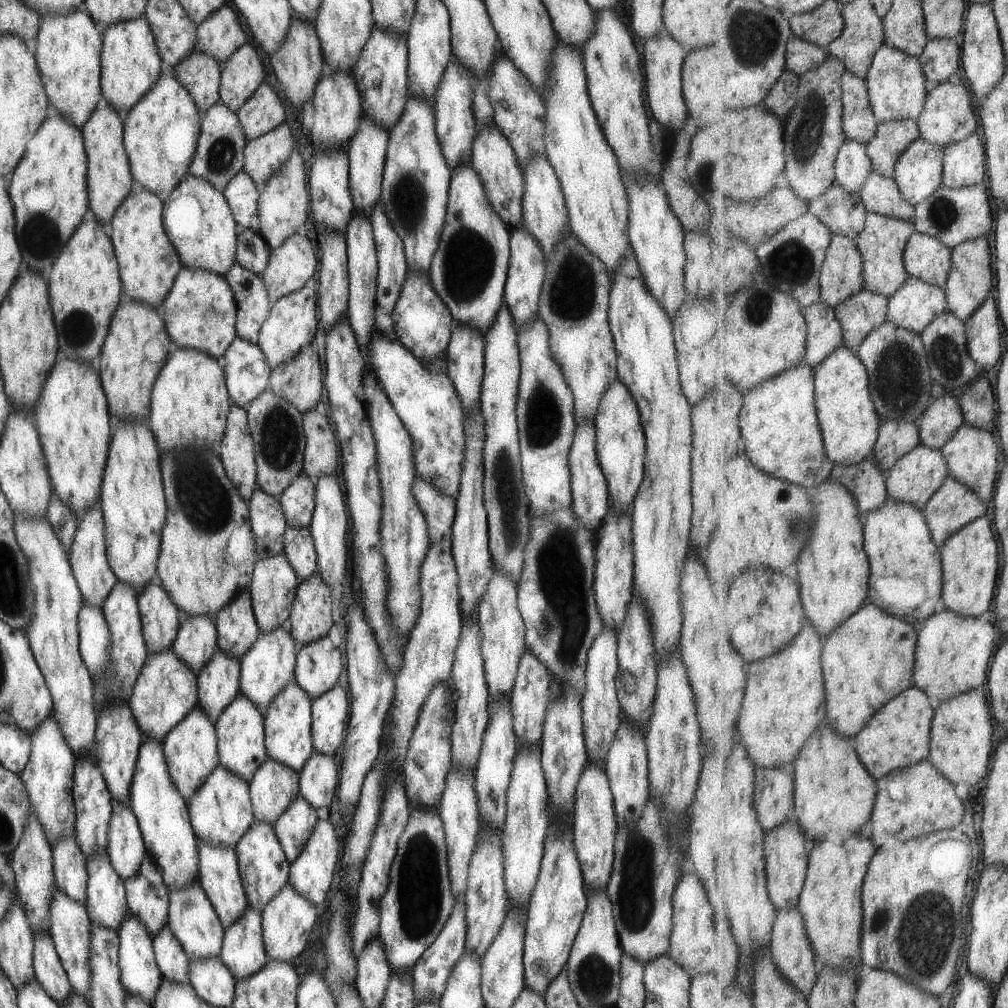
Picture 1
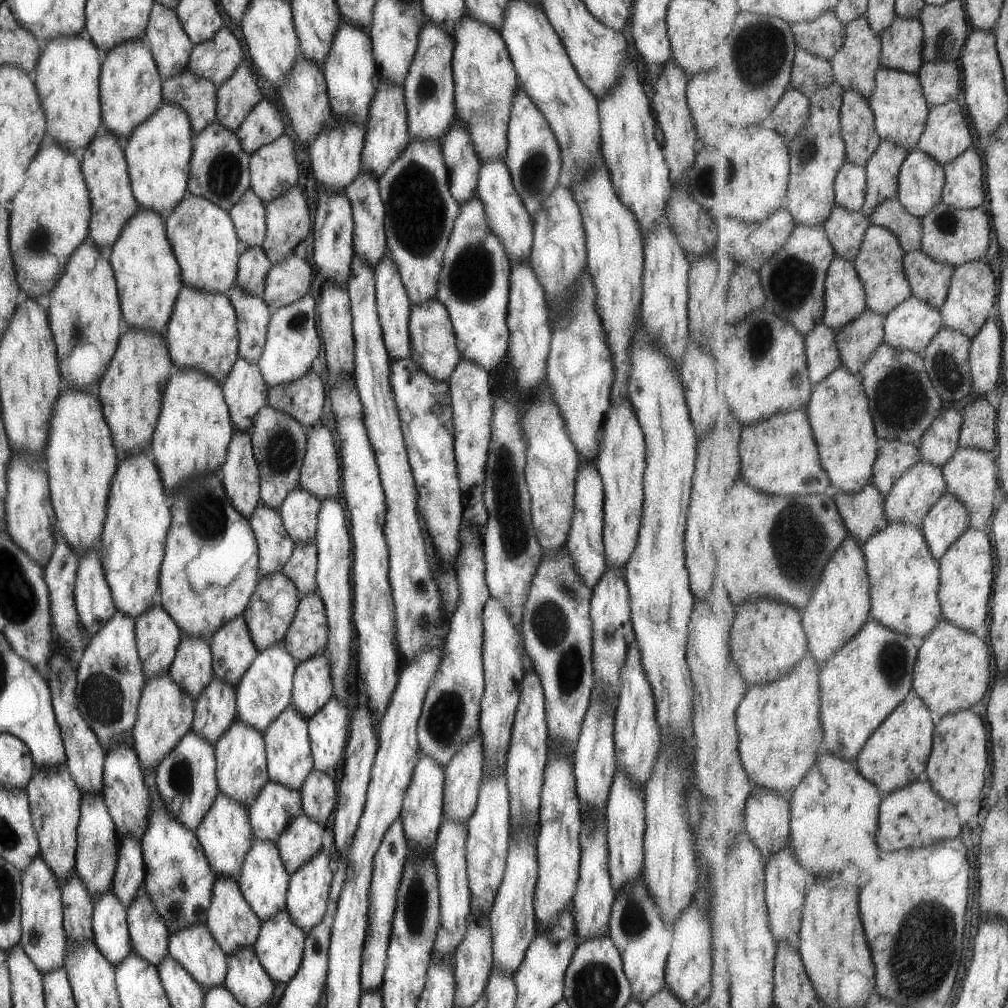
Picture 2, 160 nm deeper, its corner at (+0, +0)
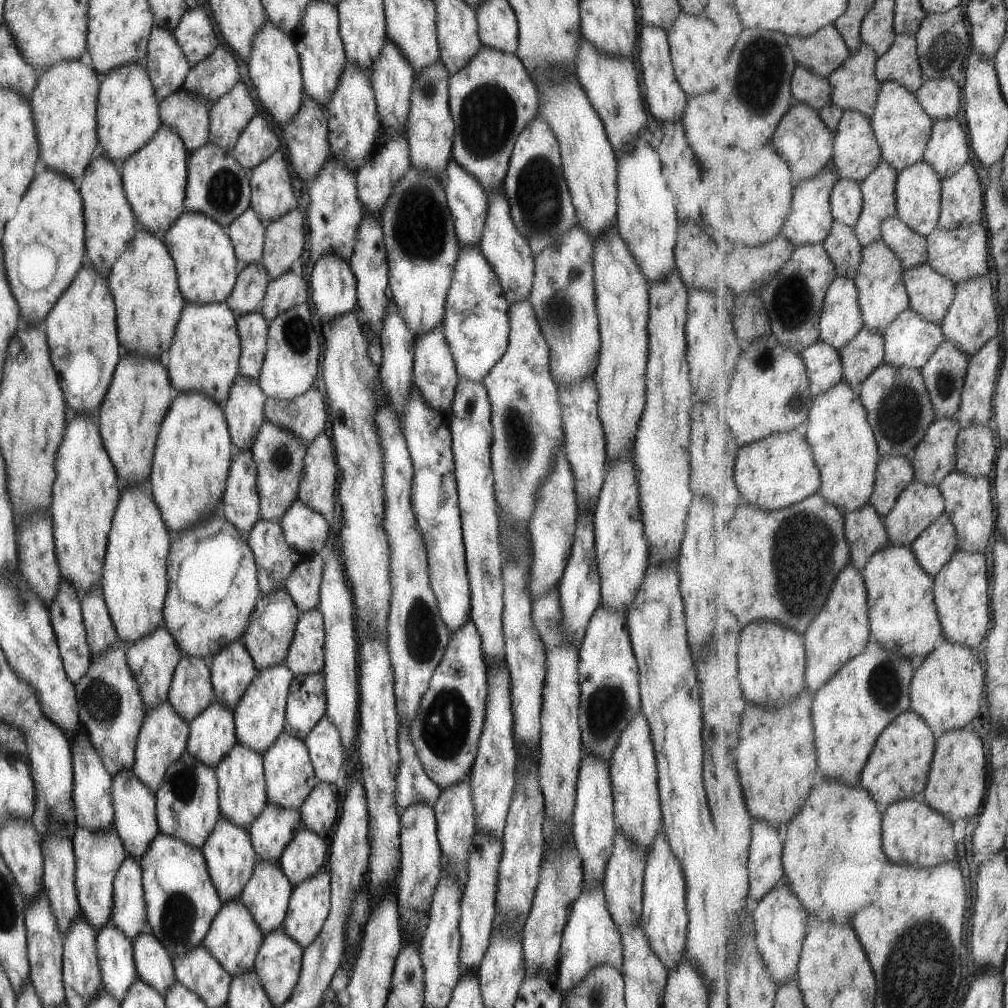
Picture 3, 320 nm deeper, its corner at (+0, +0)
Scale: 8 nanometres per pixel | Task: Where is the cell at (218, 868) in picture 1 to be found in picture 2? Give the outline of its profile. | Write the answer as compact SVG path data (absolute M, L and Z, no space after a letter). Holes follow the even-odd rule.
M215 876L208 906L205 926L219 948L227 955L236 949L247 949L254 945L260 927L260 920L244 901L243 895L233 879Z

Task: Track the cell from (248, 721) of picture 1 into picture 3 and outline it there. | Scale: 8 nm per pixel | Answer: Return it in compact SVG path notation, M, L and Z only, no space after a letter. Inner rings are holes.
M235 742L215 766L214 772L220 816L247 830L247 826L255 820L267 801L262 755L243 746L241 742Z

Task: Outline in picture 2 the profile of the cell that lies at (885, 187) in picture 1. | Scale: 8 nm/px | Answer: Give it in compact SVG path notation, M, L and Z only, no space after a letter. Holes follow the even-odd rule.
M898 199L885 201L869 218L872 224L895 234L905 253L922 250L922 220L912 215Z

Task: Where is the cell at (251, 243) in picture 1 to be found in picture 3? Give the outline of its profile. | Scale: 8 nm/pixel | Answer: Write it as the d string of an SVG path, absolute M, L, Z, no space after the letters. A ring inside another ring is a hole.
M249 262L239 267L233 289L224 301L235 318L247 312L260 312L269 280L267 270L260 262Z

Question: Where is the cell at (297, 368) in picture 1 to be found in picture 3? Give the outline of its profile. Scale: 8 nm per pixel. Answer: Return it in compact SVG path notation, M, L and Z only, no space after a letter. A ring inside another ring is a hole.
M314 384L292 400L266 399L263 415L270 424L289 430L307 443L324 431L329 423L325 402Z

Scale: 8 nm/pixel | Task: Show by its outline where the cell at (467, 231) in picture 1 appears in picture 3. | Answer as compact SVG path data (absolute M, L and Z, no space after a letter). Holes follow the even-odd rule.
M477 244L459 246L443 310L443 338L453 356L457 377L482 382L506 350L508 303L495 272Z

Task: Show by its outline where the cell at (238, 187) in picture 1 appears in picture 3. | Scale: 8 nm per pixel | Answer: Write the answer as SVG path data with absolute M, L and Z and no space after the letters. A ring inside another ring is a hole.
M251 206L227 224L226 234L240 266L261 261L264 226L265 223L255 214L255 210L251 210Z

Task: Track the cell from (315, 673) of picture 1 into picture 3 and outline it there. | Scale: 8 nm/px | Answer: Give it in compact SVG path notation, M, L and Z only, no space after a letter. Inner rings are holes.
M297 674L289 684L285 708L285 730L305 738L325 714L325 690L322 674Z

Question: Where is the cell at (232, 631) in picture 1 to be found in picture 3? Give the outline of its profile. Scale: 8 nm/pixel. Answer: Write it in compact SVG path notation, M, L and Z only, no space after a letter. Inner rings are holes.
M237 638L217 650L217 654L211 658L208 670L214 693L213 700L225 704L231 710L243 696L256 672L242 638Z

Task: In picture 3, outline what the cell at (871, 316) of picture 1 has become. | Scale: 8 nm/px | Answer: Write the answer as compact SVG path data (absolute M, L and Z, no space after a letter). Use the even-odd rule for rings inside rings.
M864 327L847 346L840 351L845 382L849 382L855 394L860 395L863 382L886 363L886 340L879 332Z

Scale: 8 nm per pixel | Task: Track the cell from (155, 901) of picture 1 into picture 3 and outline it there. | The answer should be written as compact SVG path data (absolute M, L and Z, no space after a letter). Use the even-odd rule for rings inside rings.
M149 930L139 932L133 938L132 956L136 978L163 996L176 980L173 976L172 960L165 946L161 946L161 942Z

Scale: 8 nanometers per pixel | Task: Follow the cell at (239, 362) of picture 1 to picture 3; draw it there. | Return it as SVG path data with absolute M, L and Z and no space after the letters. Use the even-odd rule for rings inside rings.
M237 376L229 386L222 410L236 450L250 450L259 426L265 421L263 406L266 399L255 378Z

